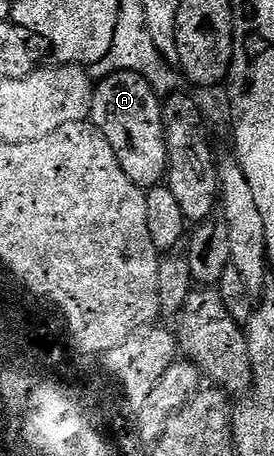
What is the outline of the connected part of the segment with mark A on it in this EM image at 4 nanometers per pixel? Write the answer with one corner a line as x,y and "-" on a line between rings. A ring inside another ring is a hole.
114,71
107,79
97,80
88,100
88,119
95,131
102,135
116,153
116,161
137,187
149,189
159,186
166,177
166,130
162,124
162,103
153,91
131,71

